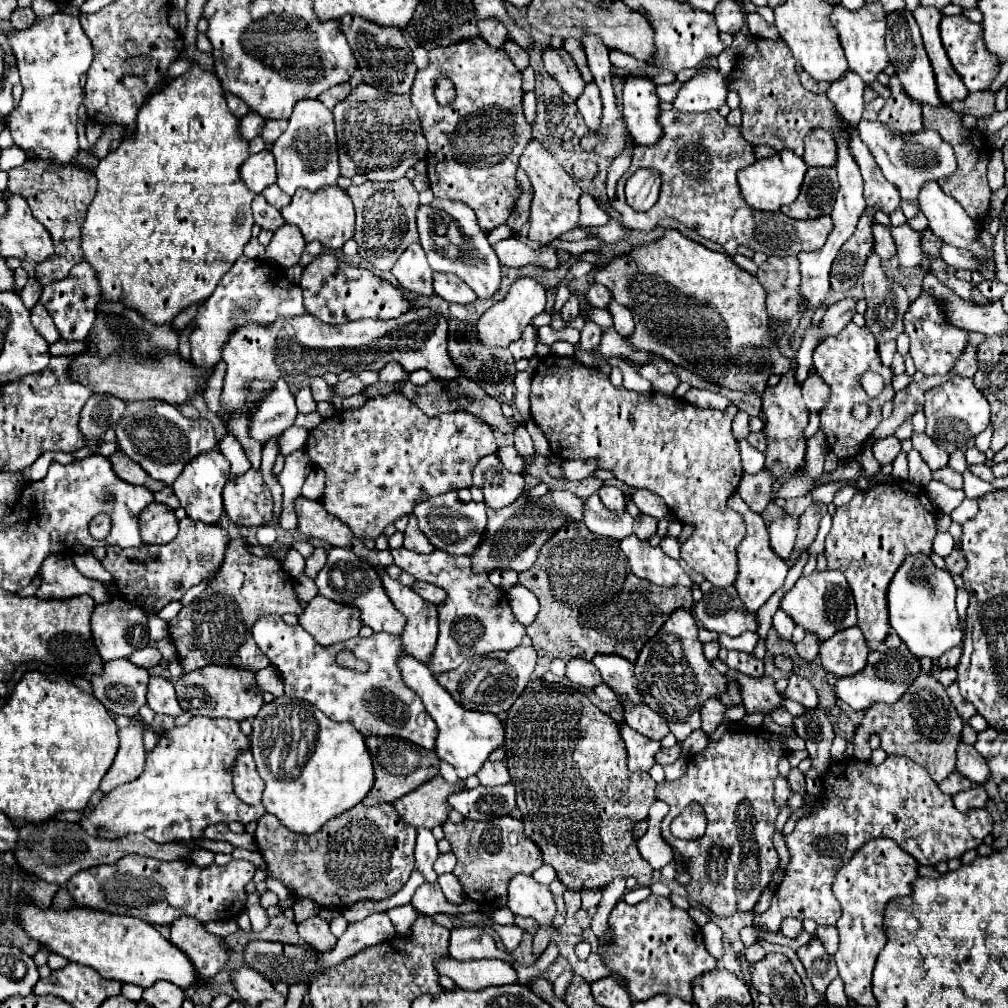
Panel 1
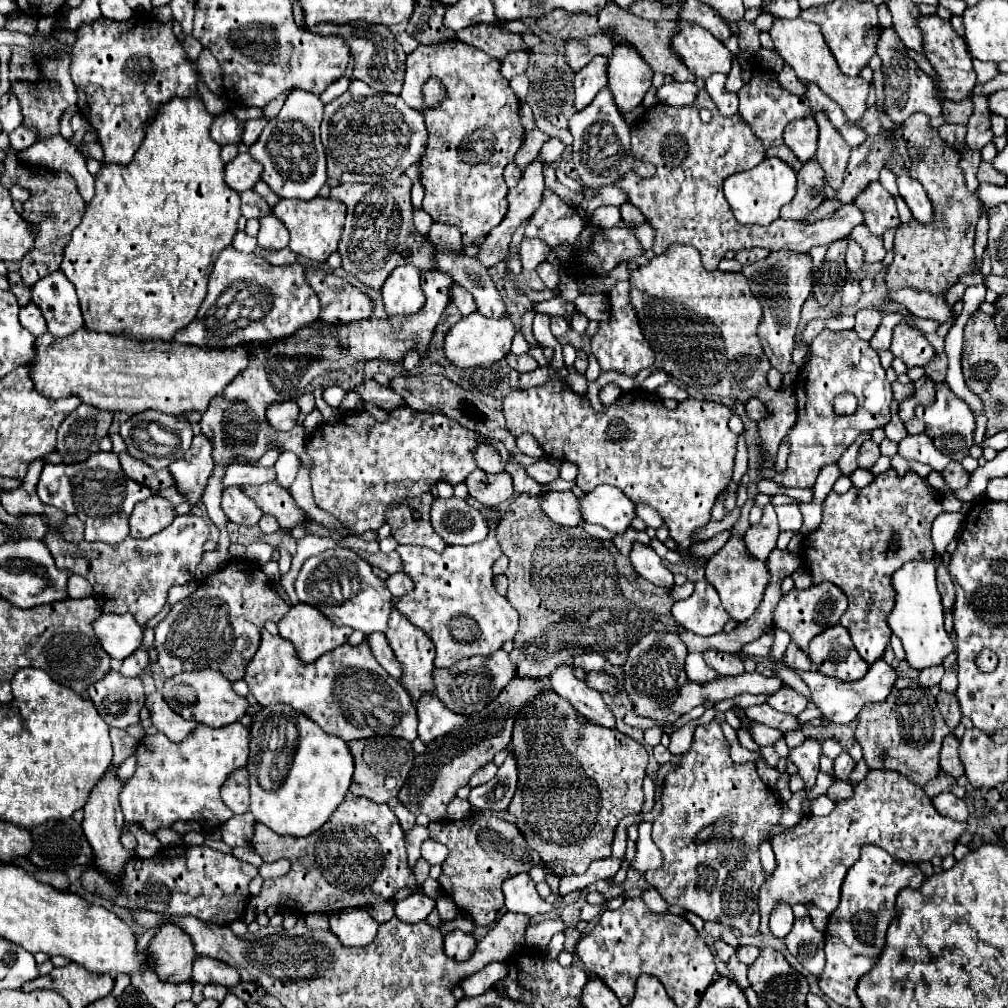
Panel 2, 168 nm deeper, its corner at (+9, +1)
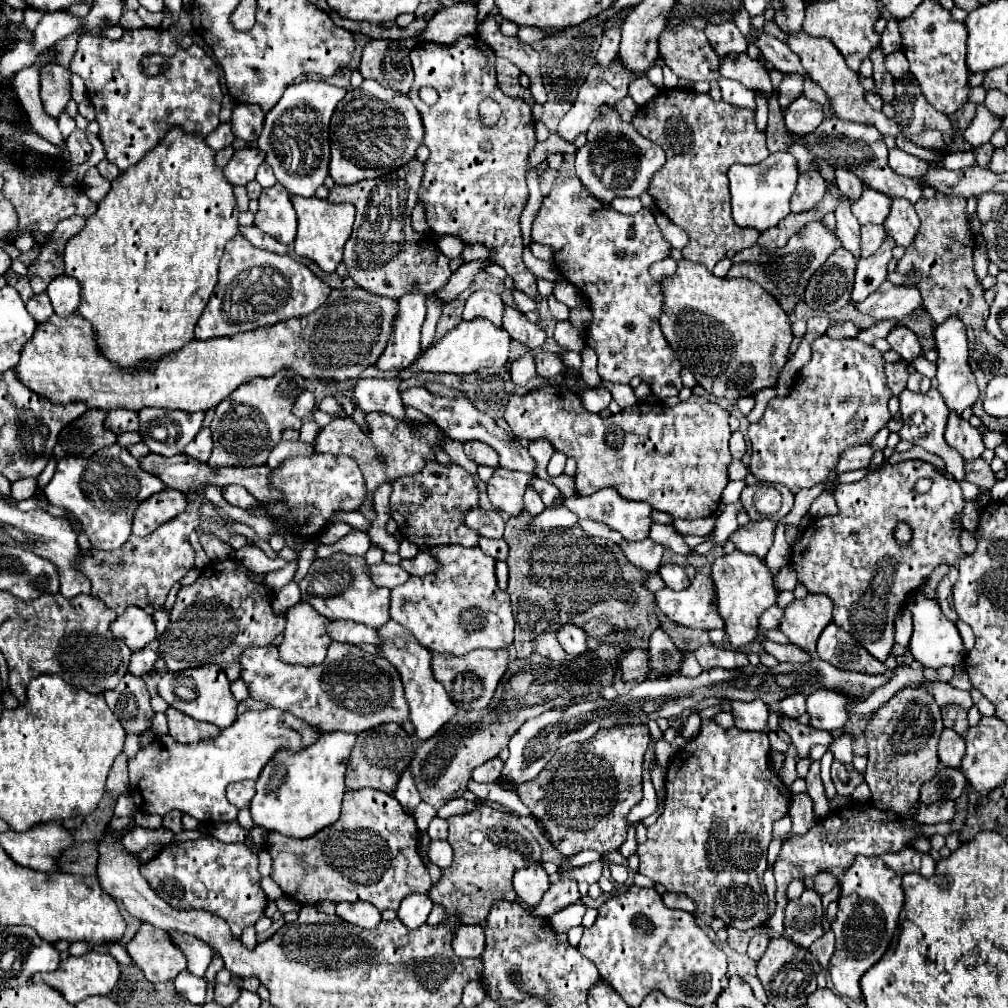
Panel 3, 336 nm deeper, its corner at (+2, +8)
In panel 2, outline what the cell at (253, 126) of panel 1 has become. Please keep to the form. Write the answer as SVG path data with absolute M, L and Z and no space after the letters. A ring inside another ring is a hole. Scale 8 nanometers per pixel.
M223 113L219 117L215 117L213 125L211 125L211 139L219 145L229 145L229 143L239 143L241 141L241 123L231 115L231 113Z

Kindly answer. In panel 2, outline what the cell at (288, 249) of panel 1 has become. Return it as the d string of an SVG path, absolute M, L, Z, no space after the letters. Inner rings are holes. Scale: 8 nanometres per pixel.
M273 213L259 219L259 223L261 223L261 227L257 233L257 241L261 247L279 251L279 249L285 249L289 245L289 231L283 225L283 221L277 219Z

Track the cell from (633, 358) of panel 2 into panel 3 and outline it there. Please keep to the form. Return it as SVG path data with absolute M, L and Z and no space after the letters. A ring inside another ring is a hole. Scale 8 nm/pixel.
M572 178L572 180L562 180L560 184L556 184L552 188L552 192L544 198L544 204L542 204L542 208L540 208L540 212L538 212L536 220L534 220L534 226L532 226L532 240L540 242L540 244L546 244L546 246L552 246L552 250L554 250L554 262L556 262L558 270L562 272L562 276L566 280L570 280L590 300L590 304L592 304L594 320L592 320L592 324L588 328L588 336L586 336L588 340L586 340L586 344L592 346L596 350L596 354L598 354L598 374L600 374L600 378L602 380L610 380L610 382L628 384L634 376L640 376L642 380L646 380L650 384L652 394L658 396L660 400L664 400L668 396L678 396L678 392L682 388L682 382L680 382L680 370L682 370L682 366L680 366L674 350L666 344L666 338L662 336L662 330L660 330L660 324L658 324L658 318L662 314L662 290L660 290L660 282L656 282L648 274L650 264L666 258L668 250L670 250L670 244L666 244L666 240L662 240L662 234L660 234L660 230L658 230L658 226L654 222L654 216L646 208L642 208L638 214L624 216L624 214L616 212L614 208L610 208L608 204L600 204L600 200L594 200L594 196L590 196L590 192L586 192L586 188L582 188L582 182L578 178Z

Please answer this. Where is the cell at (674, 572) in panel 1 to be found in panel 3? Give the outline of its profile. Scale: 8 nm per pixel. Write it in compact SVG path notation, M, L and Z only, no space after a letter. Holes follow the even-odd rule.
M662 564L658 568L658 574L666 582L666 586L672 590L684 590L690 586L690 580L686 578L684 568L678 564Z

